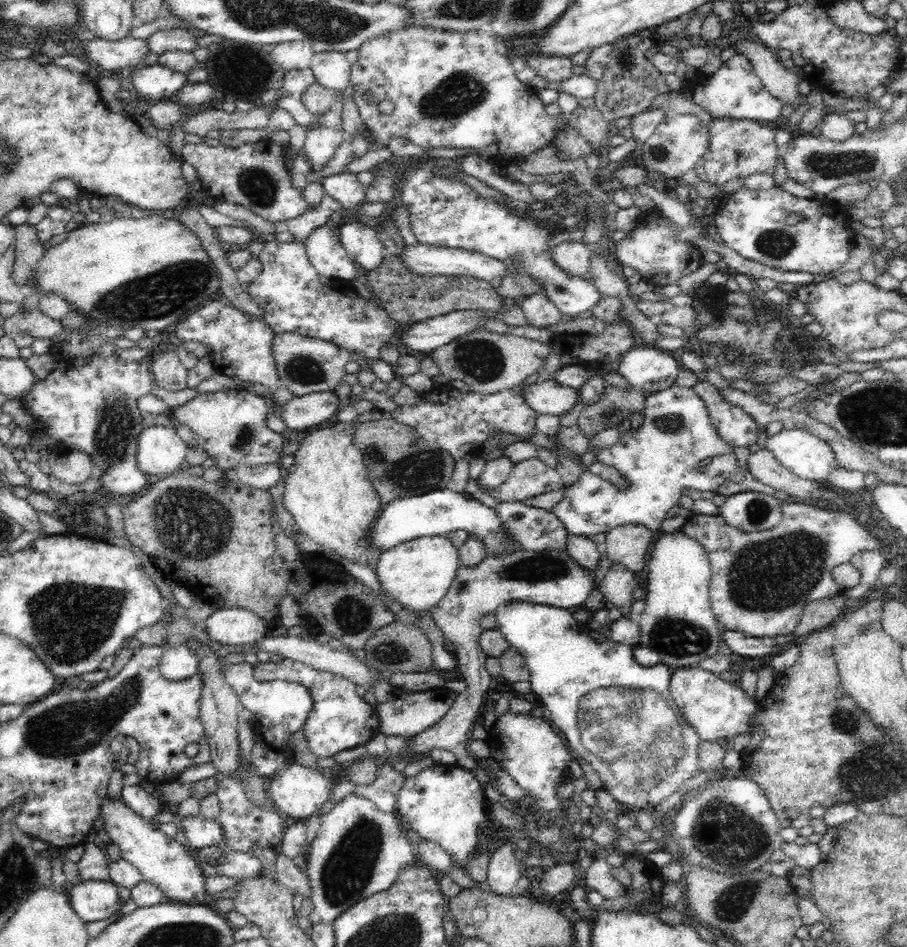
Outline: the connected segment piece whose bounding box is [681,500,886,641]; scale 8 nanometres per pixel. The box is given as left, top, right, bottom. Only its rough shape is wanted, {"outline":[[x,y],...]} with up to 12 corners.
{"outline":[[782,501],[741,532],[692,514],[724,631],[772,641],[844,591],[832,570],[884,551],[850,513]]}

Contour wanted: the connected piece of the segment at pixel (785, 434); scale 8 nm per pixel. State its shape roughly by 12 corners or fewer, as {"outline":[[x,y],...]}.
{"outline":[[783,429],[766,449],[794,475],[826,483],[837,468],[830,445]]}

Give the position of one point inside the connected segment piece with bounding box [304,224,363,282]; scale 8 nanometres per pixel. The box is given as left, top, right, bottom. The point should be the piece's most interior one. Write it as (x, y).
(329, 258)

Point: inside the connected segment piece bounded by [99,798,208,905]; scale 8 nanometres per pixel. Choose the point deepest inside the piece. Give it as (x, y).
(170, 866)

